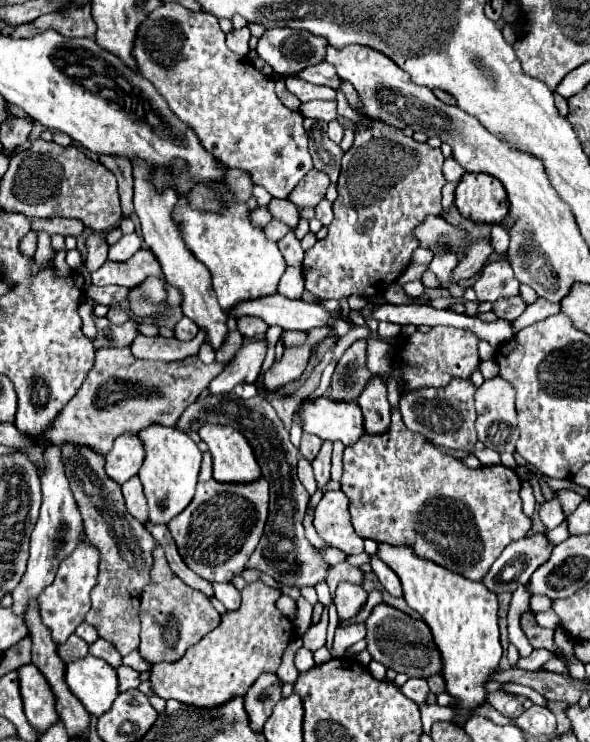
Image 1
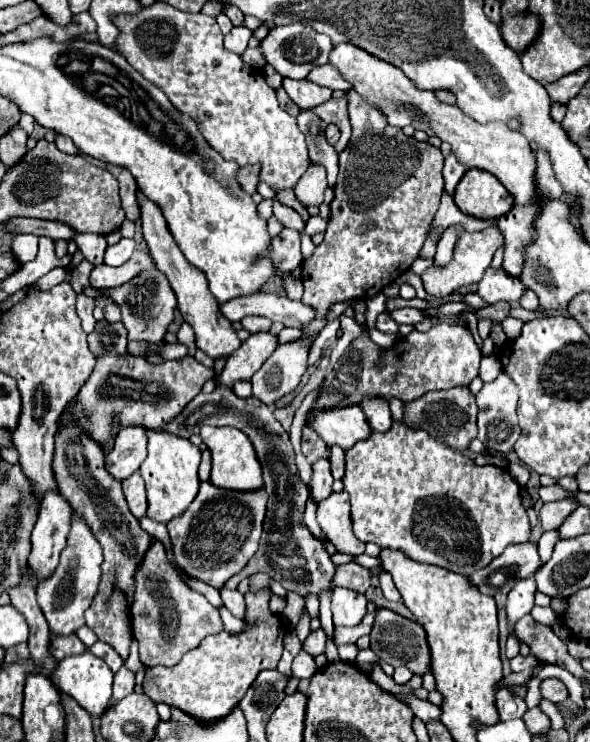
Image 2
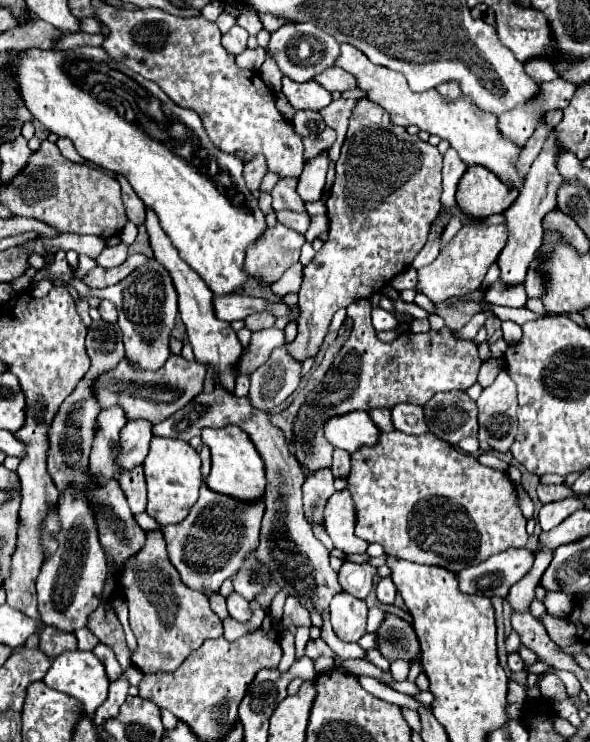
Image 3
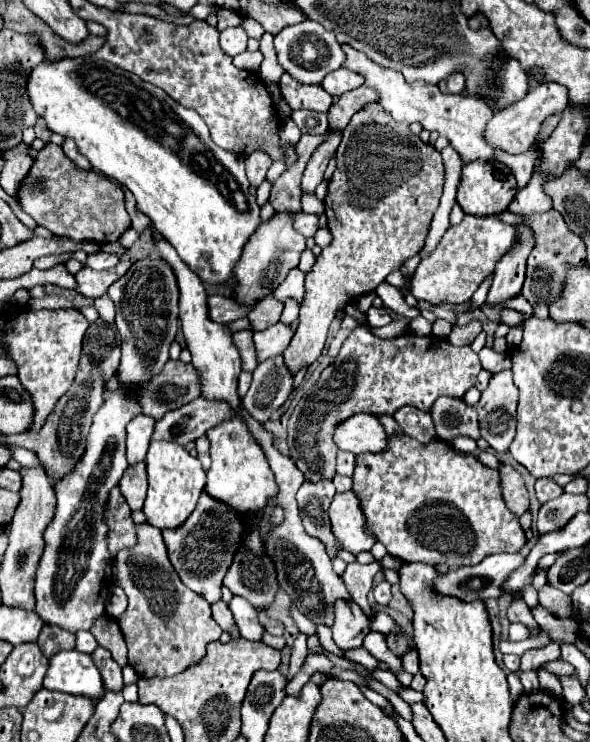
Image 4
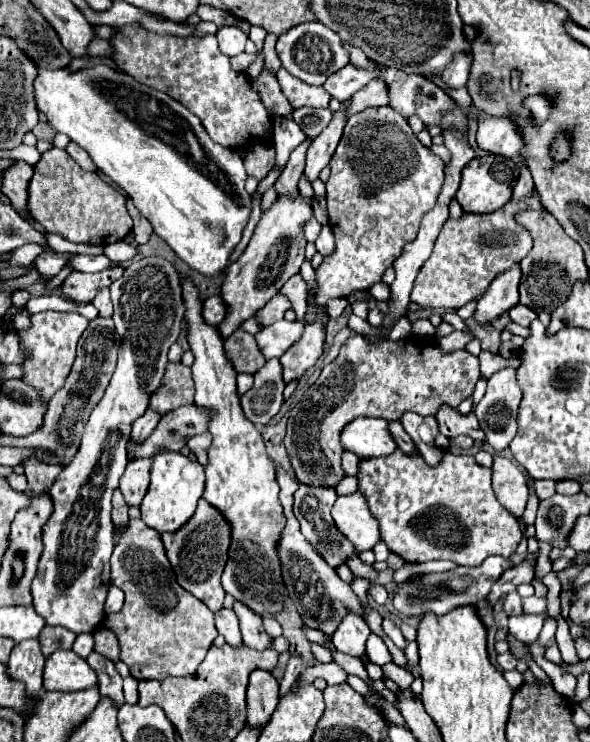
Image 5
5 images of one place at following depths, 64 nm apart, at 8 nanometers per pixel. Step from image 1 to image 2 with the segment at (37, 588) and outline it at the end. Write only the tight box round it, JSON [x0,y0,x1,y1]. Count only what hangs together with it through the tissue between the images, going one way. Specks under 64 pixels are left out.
[28,492,70,580]

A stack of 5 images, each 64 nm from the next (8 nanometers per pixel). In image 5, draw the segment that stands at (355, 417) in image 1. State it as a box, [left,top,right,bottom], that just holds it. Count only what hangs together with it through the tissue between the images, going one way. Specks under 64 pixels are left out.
[342,418,398,458]

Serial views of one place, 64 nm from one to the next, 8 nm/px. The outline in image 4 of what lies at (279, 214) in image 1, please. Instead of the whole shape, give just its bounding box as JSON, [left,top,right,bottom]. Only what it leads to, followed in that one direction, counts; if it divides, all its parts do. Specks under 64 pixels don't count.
[294,212,318,238]

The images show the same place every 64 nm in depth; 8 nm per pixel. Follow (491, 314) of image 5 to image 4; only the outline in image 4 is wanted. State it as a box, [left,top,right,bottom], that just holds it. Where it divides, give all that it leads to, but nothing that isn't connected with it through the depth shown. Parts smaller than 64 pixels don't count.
[486,224,532,306]

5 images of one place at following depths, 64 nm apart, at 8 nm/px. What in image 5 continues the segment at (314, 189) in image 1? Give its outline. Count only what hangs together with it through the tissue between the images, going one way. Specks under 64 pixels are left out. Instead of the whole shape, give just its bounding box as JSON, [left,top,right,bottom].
[304,104,346,182]

